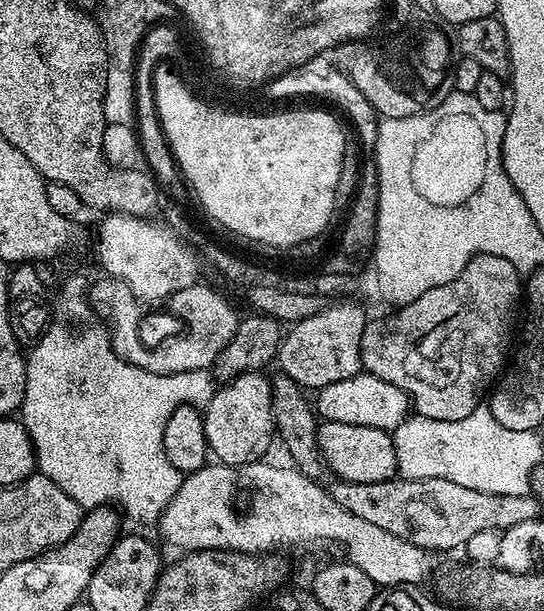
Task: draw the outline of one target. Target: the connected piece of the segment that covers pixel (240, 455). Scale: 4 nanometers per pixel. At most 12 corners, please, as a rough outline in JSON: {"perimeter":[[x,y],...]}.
{"perimeter":[[270,377],[224,381],[203,409],[223,464],[256,464],[275,444]]}

